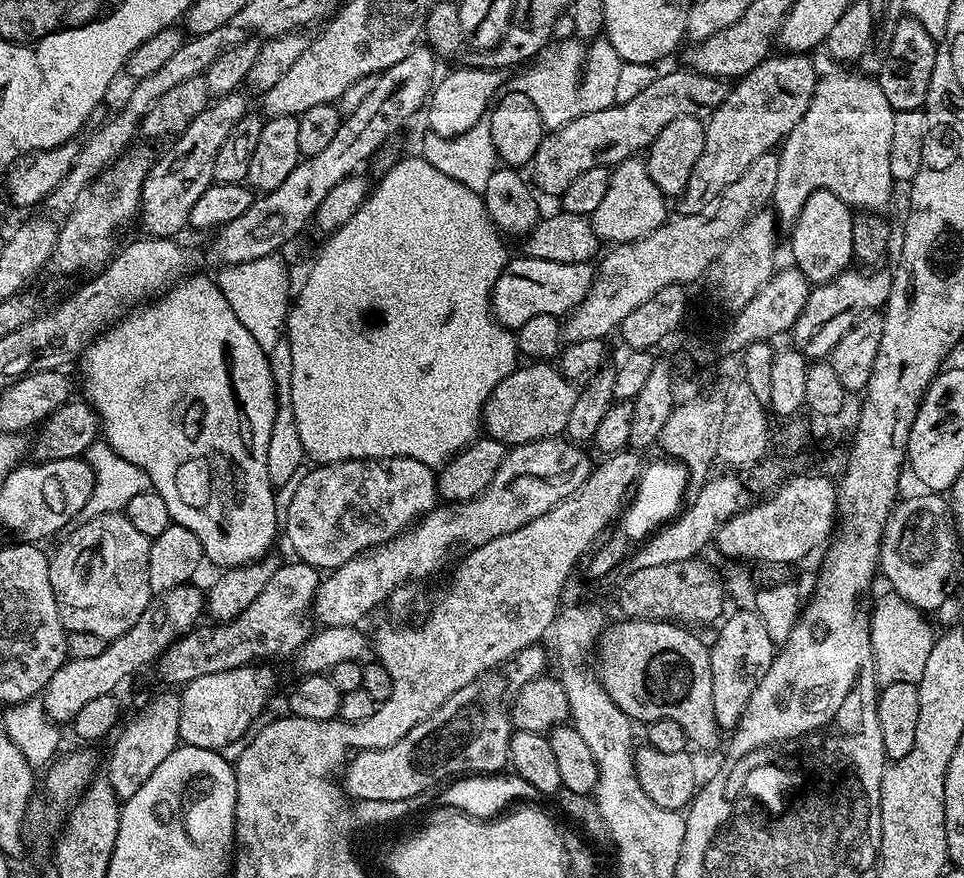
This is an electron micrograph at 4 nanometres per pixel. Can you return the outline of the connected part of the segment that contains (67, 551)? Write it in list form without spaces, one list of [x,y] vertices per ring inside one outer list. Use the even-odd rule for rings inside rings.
[[[107,512],[77,523],[64,538],[60,549],[51,553],[48,565],[50,586],[54,590],[56,605],[60,607],[60,620],[65,629],[68,632],[87,630],[89,634],[98,634],[98,638],[105,642],[126,634],[126,630],[130,630],[130,626],[134,626],[134,622],[142,618],[142,614],[154,599],[150,586],[150,537],[140,533],[130,523],[127,515]]]

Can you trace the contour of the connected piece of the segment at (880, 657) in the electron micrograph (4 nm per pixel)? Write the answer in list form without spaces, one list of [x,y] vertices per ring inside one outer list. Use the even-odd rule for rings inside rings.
[[[888,594],[884,604],[871,609],[869,646],[876,667],[876,678],[881,685],[894,682],[919,685],[922,673],[926,671],[926,662],[934,639],[934,631],[932,632],[931,626],[924,620],[927,620],[925,613],[895,594]]]

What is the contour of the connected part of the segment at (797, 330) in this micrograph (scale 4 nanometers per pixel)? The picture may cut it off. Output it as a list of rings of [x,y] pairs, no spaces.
[[[849,270],[838,274],[826,284],[817,284],[809,291],[806,306],[794,322],[790,333],[791,343],[808,358],[824,358],[838,346],[842,334],[850,330],[861,316],[867,316],[883,309],[890,298],[891,275],[886,271],[873,276],[863,276]]]

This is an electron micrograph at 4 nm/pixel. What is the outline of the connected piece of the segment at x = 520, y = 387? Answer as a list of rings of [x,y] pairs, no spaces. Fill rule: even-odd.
[[[528,362],[517,367],[490,394],[490,398],[484,403],[484,415],[482,417],[482,428],[491,439],[502,442],[505,446],[518,444],[529,444],[532,440],[547,440],[556,438],[567,429],[570,422],[570,410],[574,410],[576,401],[577,385],[571,384],[565,376],[560,373],[559,367],[548,362]]]

